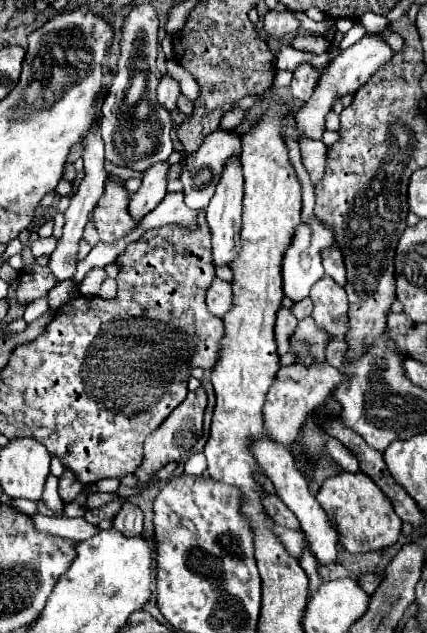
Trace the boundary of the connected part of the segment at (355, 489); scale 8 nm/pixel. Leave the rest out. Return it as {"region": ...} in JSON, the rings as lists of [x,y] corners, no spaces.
{"region":[[[339,473],[323,481],[317,493],[319,505],[325,513],[335,521],[339,543],[349,553],[367,553],[379,551],[393,545],[399,539],[403,521],[393,511],[391,501],[383,495],[383,491],[369,479],[365,473]]]}

